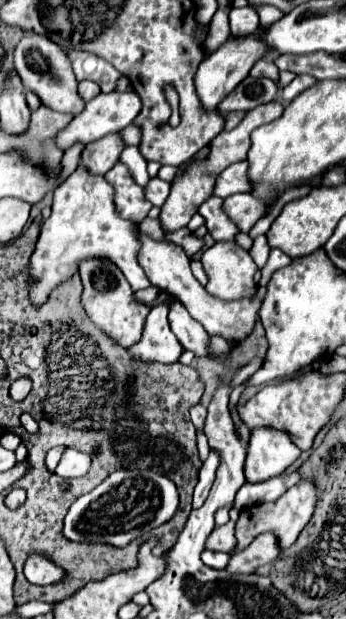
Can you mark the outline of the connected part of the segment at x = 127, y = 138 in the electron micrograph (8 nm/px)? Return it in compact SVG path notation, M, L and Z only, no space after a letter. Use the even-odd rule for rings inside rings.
M130 124L126 128L120 131L120 136L122 137L125 145L139 145L141 141L141 131L137 126Z

